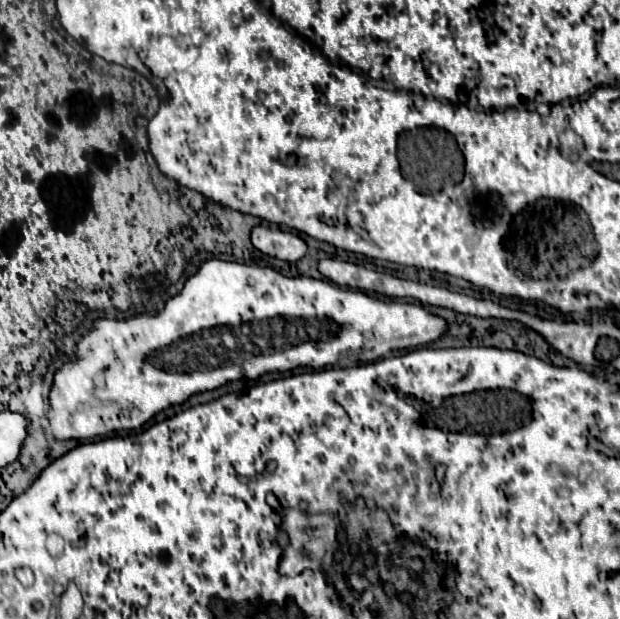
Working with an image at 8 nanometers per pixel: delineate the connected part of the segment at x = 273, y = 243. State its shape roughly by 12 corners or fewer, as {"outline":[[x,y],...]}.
{"outline":[[261,225],[251,243],[261,253],[299,261],[307,253],[297,235]]}

